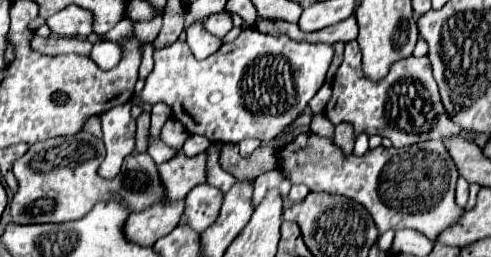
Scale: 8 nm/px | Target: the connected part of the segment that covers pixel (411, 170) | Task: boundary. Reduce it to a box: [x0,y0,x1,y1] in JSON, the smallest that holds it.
[279,131,463,241]

